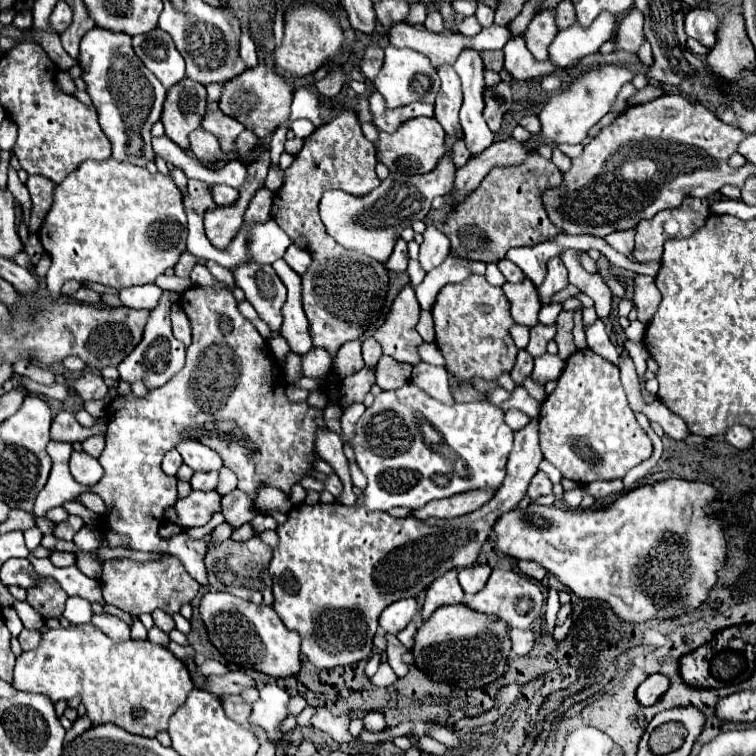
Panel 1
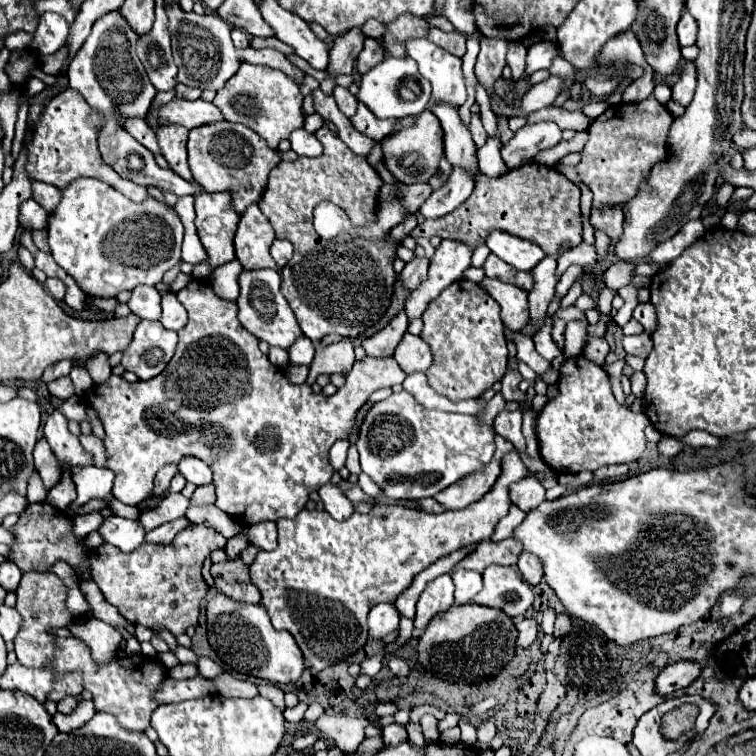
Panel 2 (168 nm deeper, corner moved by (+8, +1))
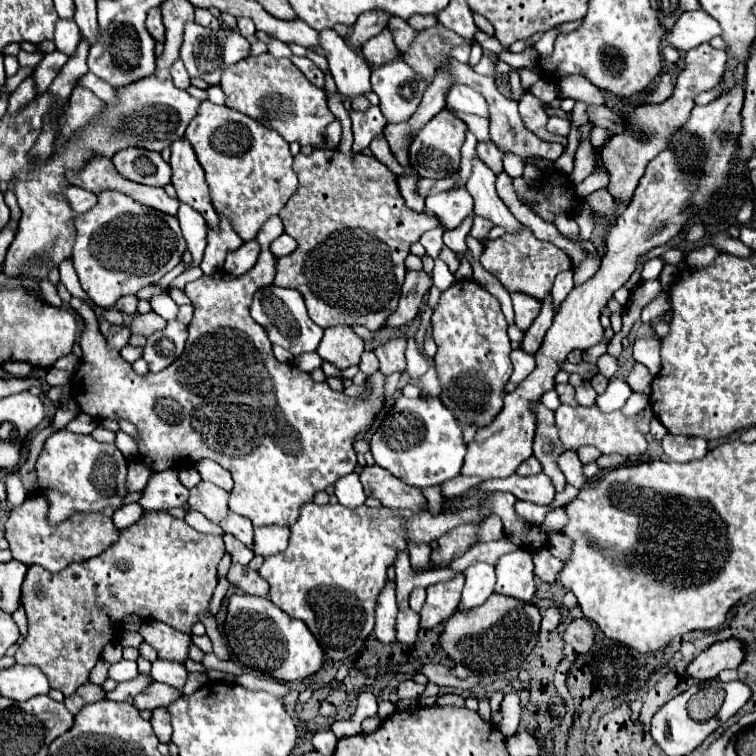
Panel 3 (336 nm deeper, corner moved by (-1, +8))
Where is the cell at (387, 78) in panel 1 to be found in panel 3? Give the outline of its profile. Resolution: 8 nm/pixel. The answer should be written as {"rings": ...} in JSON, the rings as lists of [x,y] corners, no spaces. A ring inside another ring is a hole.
{"rings":[[[397,58],[389,64],[383,64],[371,74],[373,92],[379,96],[379,108],[387,122],[405,122],[417,110],[421,96],[427,88],[425,80]]]}

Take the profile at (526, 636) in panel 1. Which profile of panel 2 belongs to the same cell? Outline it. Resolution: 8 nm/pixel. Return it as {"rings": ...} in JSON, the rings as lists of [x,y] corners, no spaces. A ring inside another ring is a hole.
{"rings":[[[516,619],[516,629],[518,629],[518,639],[516,639],[516,645],[522,647],[522,649],[528,649],[534,639],[536,639],[536,633],[538,633],[538,625],[534,619]]]}

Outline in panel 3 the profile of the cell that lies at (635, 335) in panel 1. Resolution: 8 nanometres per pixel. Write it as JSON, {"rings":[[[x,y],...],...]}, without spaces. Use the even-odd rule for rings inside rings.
{"rings":[[[657,256],[657,258],[645,262],[645,268],[641,272],[641,278],[643,280],[655,280],[661,270],[663,270],[663,256]]]}

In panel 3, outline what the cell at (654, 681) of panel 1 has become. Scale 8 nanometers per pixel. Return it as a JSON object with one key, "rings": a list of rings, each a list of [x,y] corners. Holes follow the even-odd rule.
{"rings":[[[723,640],[701,652],[687,668],[689,676],[697,680],[717,678],[719,672],[737,668],[745,660],[745,644],[741,640]]]}

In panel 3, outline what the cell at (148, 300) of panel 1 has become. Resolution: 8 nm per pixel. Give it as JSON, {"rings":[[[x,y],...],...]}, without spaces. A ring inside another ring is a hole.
{"rings":[[[161,292],[161,294],[153,296],[149,302],[153,306],[153,312],[157,312],[161,318],[165,318],[165,320],[175,320],[177,318],[179,306],[171,300],[171,296],[167,292]]]}

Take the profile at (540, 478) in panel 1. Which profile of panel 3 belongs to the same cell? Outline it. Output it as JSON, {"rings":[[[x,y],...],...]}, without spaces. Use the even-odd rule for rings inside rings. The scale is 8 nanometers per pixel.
{"rings":[[[511,474],[509,478],[499,478],[499,480],[489,480],[483,482],[479,486],[479,490],[483,492],[511,492],[517,500],[527,500],[533,504],[541,504],[547,506],[553,502],[555,496],[555,488],[549,482],[549,478],[545,478],[545,474],[537,474],[537,476],[519,476],[519,474]]]}

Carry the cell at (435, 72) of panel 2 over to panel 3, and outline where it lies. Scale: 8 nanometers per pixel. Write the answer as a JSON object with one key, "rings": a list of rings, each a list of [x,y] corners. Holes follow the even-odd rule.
{"rings":[[[453,86],[447,94],[447,104],[455,110],[465,110],[483,118],[489,118],[489,108],[485,98],[469,86]]]}

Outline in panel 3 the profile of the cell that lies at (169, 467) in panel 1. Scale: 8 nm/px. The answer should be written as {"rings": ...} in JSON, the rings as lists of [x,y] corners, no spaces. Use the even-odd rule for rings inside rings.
{"rings":[[[169,468],[151,474],[139,504],[143,506],[143,510],[171,510],[183,506],[187,498],[189,498],[189,490],[179,482],[177,472]]]}

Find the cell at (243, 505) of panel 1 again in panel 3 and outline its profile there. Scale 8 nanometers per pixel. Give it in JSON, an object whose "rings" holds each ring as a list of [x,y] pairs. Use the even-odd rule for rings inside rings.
{"rings":[[[151,510],[135,524],[121,530],[119,542],[97,558],[69,564],[61,572],[29,566],[21,586],[29,634],[15,654],[17,664],[39,666],[51,688],[71,696],[89,680],[89,672],[101,658],[103,648],[119,640],[123,630],[121,622],[133,614],[145,622],[165,622],[187,634],[191,626],[201,620],[213,642],[215,656],[229,660],[215,618],[205,616],[217,586],[217,564],[223,554],[225,546],[221,536],[197,534],[185,520]]]}

